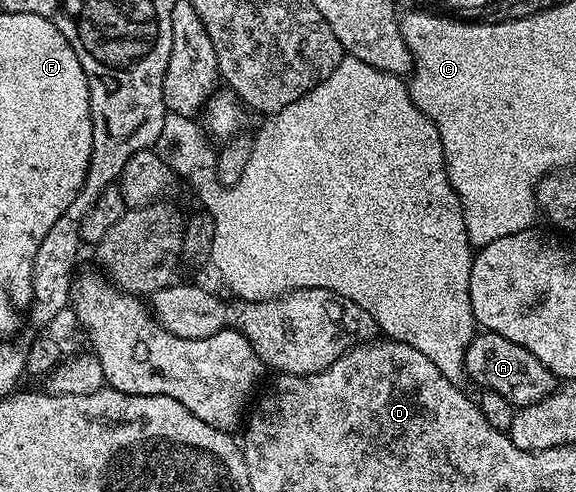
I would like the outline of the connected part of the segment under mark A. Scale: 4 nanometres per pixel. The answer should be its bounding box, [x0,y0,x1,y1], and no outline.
[464,331,560,407]

